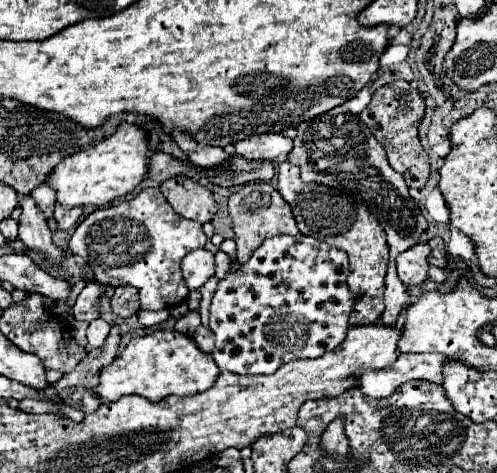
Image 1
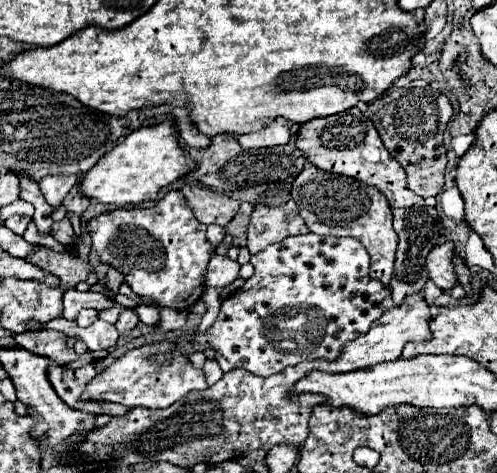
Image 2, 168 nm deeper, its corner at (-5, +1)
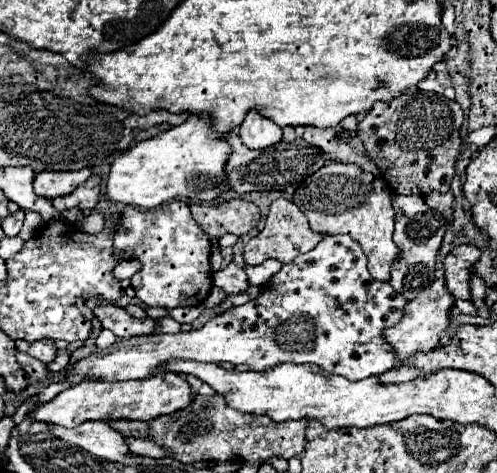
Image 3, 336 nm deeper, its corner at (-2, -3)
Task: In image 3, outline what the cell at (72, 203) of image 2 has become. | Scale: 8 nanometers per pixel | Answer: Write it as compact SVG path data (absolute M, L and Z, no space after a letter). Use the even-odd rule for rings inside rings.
M92 176L84 184L80 184L72 194L56 198L52 204L58 212L72 208L72 206L76 206L80 210L92 210L98 202L98 196L100 196L100 178Z

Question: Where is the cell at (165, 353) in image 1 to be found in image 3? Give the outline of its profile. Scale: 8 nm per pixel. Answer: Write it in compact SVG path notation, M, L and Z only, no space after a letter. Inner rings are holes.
M158 372L150 378L142 380L126 380L126 382L108 382L108 380L84 380L64 392L60 392L54 400L46 402L44 406L32 412L32 418L42 422L60 424L66 428L74 428L86 420L114 420L114 418L128 418L128 420L144 420L150 422L162 414L178 412L190 404L190 384L182 374L176 372Z

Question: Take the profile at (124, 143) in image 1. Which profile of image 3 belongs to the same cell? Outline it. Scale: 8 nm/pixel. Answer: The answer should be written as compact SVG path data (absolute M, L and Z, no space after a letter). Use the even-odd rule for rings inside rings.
M192 114L180 126L128 148L110 166L106 198L144 210L152 210L174 198L212 202L222 192L230 190L224 178L224 162L230 154L230 146L220 140L220 134L214 132L212 136L210 130L206 116Z

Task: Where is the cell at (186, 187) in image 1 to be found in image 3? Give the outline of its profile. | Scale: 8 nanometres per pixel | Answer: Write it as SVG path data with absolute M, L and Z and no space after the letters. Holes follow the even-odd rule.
M228 200L220 204L190 204L196 224L214 238L220 238L228 232L246 234L250 232L260 218L258 206L246 200Z

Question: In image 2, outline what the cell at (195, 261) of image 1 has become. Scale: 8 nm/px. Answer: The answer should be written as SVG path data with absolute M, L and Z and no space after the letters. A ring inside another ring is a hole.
M215 254L209 262L209 270L207 270L207 276L205 276L205 282L207 286L213 286L213 288L223 288L223 286L229 286L231 282L237 280L239 276L239 262L233 262L229 260L227 256L219 256Z

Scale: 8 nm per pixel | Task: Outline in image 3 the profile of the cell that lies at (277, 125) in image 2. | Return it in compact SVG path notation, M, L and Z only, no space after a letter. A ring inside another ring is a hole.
M250 110L240 124L240 140L252 150L262 150L282 140L282 128L272 120L260 116L258 112Z

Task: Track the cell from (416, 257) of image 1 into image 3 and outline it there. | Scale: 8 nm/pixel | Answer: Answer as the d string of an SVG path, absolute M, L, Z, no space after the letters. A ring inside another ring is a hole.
M458 246L444 258L444 278L446 278L446 290L454 298L470 300L470 268L476 262L476 248L474 246Z

